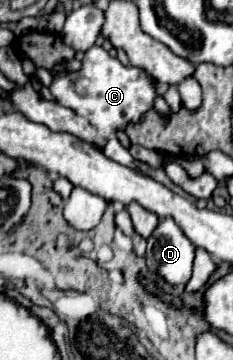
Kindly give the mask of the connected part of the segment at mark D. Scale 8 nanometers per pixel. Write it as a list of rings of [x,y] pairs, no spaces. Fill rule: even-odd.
[[[164,218],[148,238],[148,270],[158,272],[172,286],[186,284],[192,272],[194,250],[194,244],[184,236],[178,224],[172,218]]]

